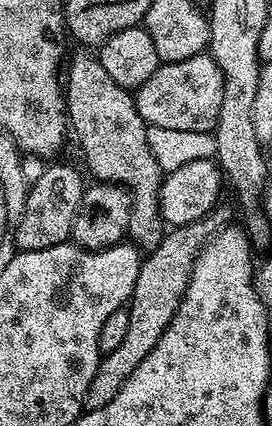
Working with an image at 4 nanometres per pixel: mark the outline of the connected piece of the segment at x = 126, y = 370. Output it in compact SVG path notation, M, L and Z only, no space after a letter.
M219 204L210 214L196 222L168 229L157 244L157 248L153 248L143 258L141 268L137 272L137 284L133 288L130 303L126 307L129 312L129 328L125 332L121 345L113 348L113 352L100 357L97 372L93 372L93 381L89 384L85 403L87 410L105 408L105 404L110 404L113 396L121 392L125 380L133 376L133 368L137 368L137 364L141 364L141 360L145 360L145 356L153 352L157 340L161 340L161 332L169 328L179 307L179 301L185 296L185 288L189 284L193 264L202 252L203 245L231 221L230 208Z

